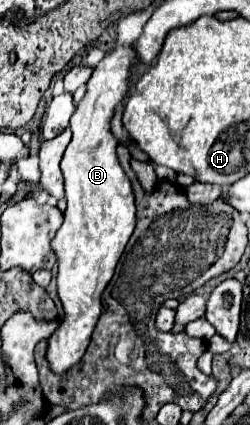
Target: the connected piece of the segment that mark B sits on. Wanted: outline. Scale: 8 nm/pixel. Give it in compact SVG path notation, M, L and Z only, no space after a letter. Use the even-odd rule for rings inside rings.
M131 45L119 47L109 53L93 71L87 93L75 107L69 129L73 133L61 161L65 179L67 209L63 225L55 233L51 247L57 255L57 295L63 305L63 319L55 333L47 339L47 363L55 375L67 373L85 355L91 333L103 311L101 293L111 281L117 261L125 251L125 245L135 229L135 199L133 189L123 173L115 147L117 139L109 131L113 109L123 101L127 93L127 81L135 53Z

